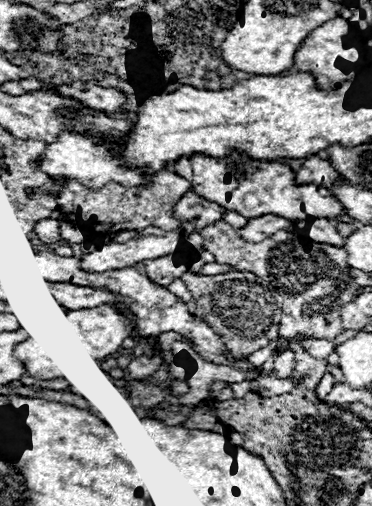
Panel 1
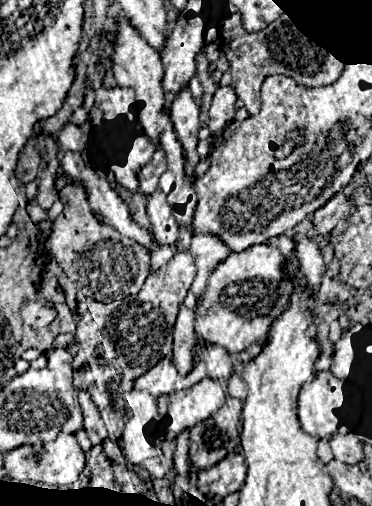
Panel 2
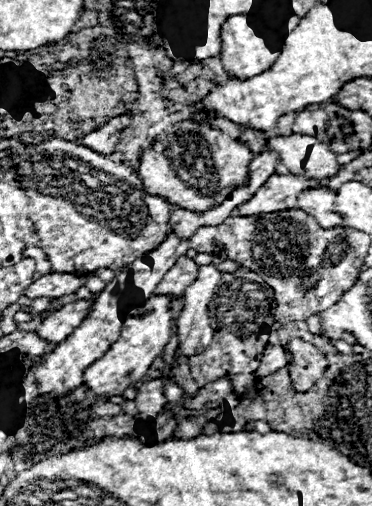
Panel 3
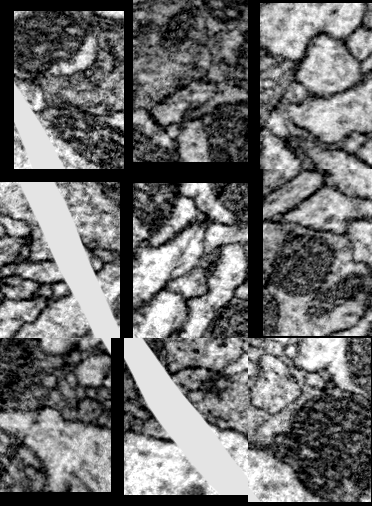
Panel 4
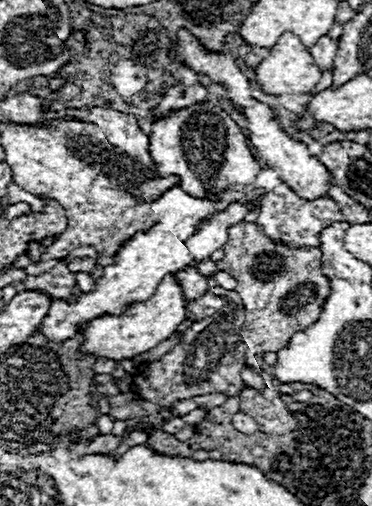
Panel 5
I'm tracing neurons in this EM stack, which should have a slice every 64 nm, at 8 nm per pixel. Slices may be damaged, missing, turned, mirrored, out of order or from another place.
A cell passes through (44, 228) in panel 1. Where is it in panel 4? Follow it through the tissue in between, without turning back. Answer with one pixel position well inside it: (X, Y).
(44, 273)

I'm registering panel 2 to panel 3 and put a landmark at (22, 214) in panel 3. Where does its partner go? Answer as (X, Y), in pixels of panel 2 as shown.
(297, 121)

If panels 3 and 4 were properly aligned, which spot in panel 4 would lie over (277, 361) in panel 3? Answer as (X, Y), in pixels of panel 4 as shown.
(250, 372)

